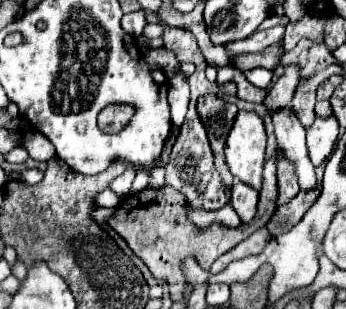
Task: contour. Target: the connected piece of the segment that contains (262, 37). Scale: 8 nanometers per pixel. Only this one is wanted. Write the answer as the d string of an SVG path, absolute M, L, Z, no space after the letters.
M274 26L274 28L268 28L268 30L262 30L262 32L256 32L244 40L238 40L238 42L230 42L226 44L226 50L230 56L238 56L238 54L248 54L248 52L260 52L276 42L280 42L284 36L284 26Z

